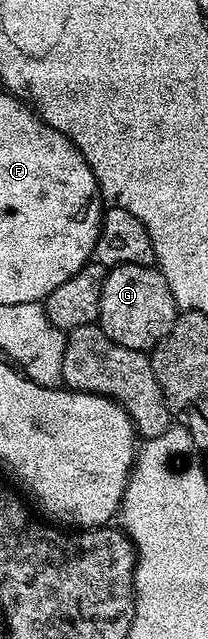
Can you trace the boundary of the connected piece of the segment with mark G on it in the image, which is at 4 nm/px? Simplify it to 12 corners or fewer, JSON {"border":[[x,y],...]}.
{"border":[[158,266],[112,267],[97,325],[144,353],[177,314]]}

